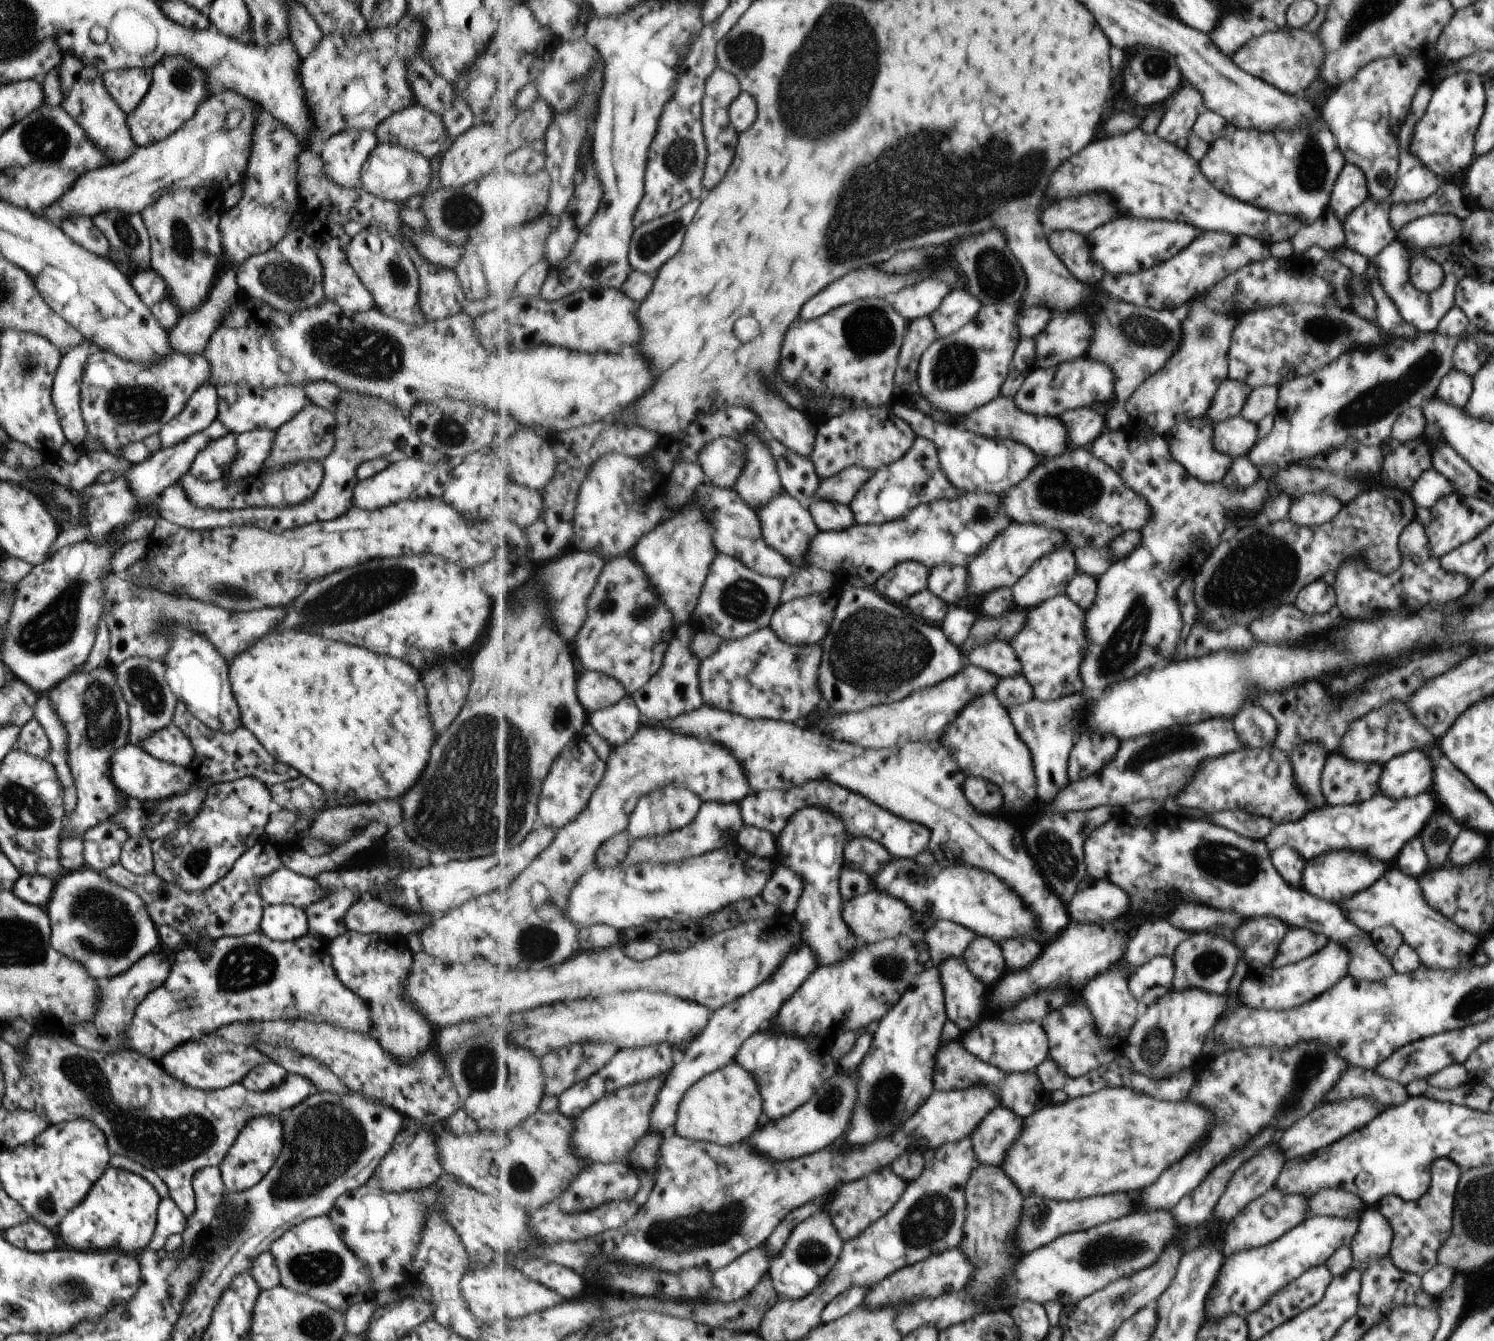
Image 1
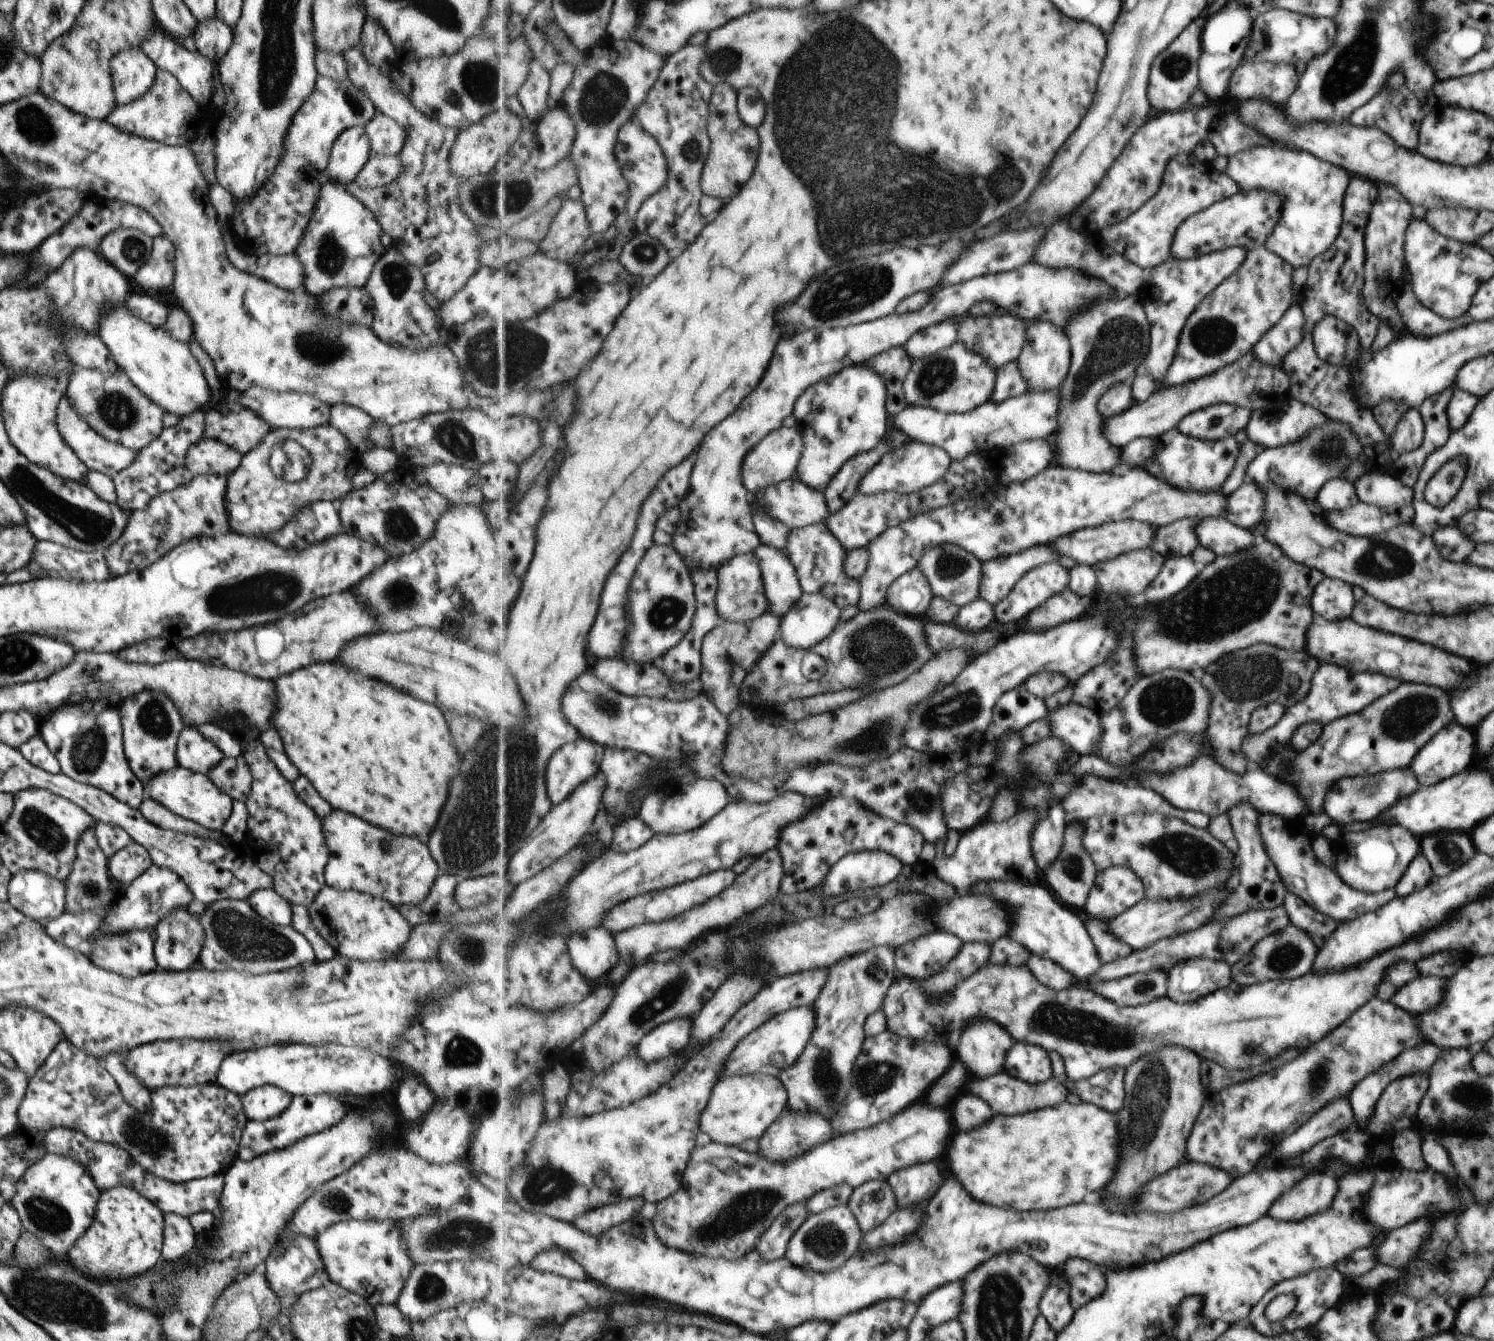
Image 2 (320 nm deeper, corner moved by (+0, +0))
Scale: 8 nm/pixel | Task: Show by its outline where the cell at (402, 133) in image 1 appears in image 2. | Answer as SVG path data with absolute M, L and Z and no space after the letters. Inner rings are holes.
M378 110L363 128L370 153L396 156L401 151L405 142L405 130Z

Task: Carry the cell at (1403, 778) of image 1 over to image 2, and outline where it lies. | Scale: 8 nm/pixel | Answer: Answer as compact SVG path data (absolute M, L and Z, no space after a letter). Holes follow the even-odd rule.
M1453 722L1436 732L1428 744L1414 757L1412 768L1421 787L1436 785L1471 764L1473 734L1467 727Z

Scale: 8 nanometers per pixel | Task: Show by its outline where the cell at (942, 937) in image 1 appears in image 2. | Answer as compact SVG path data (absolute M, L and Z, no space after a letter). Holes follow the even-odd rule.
M941 930L925 935L913 943L895 948L896 972L924 981L947 967L964 944L961 937Z

